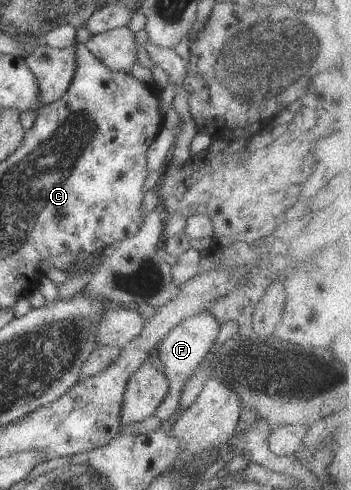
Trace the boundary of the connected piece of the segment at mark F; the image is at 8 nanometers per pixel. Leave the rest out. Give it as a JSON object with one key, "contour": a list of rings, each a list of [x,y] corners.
{"contour":[[[210,310],[202,311],[194,316],[180,321],[168,334],[159,342],[155,354],[160,358],[165,370],[162,371],[169,382],[168,394],[156,408],[154,413],[162,422],[169,420],[171,414],[179,407],[180,395],[184,385],[194,374],[194,370],[201,364],[213,346],[214,340],[220,332],[221,322],[211,313]]]}

